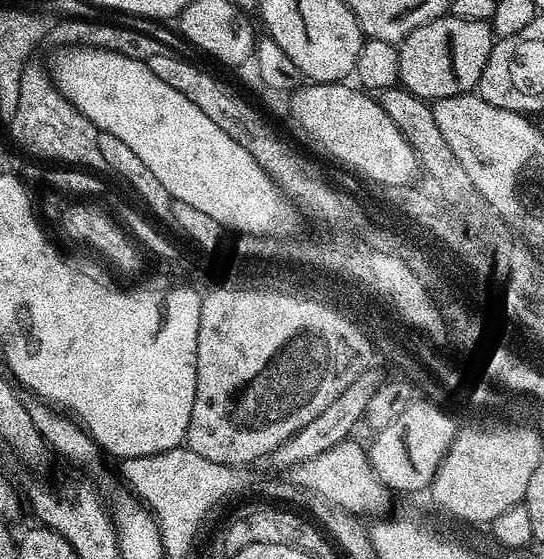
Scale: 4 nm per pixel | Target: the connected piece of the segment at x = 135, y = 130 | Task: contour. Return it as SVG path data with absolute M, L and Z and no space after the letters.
M62 46L62 49L54 56L52 77L54 83L57 85L59 94L62 95L76 111L82 114L84 118L90 120L99 132L112 134L112 138L116 138L121 144L128 146L138 159L138 162L148 166L148 170L155 175L157 182L160 182L160 185L162 185L164 190L170 195L171 201L176 201L181 197L182 200L187 200L194 204L195 208L201 208L203 212L208 212L210 215L218 217L218 220L226 221L226 224L232 224L238 228L245 228L256 232L278 232L283 238L293 237L295 233L297 233L294 231L298 228L299 213L296 211L291 197L287 196L286 193L274 183L274 179L258 165L256 158L252 158L248 154L248 150L244 150L244 146L240 146L240 142L228 138L228 134L224 134L224 130L220 130L220 126L216 126L216 122L212 122L212 118L208 118L208 114L204 114L204 110L200 110L200 106L188 102L188 98L184 98L184 94L180 94L180 90L172 90L172 86L168 86L168 82L163 82L160 78L156 78L156 74L152 74L152 70L147 61L128 58L122 54L109 52L103 48Z

